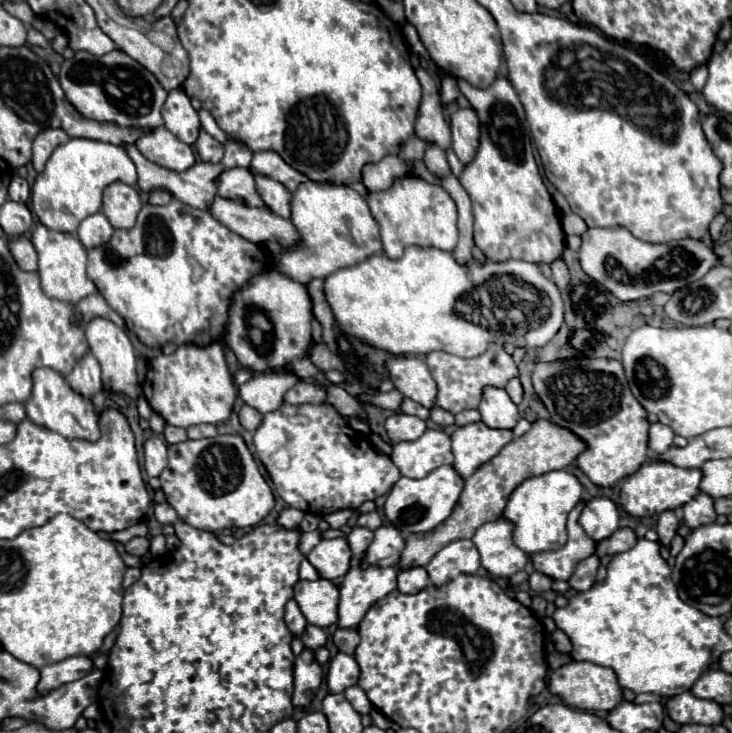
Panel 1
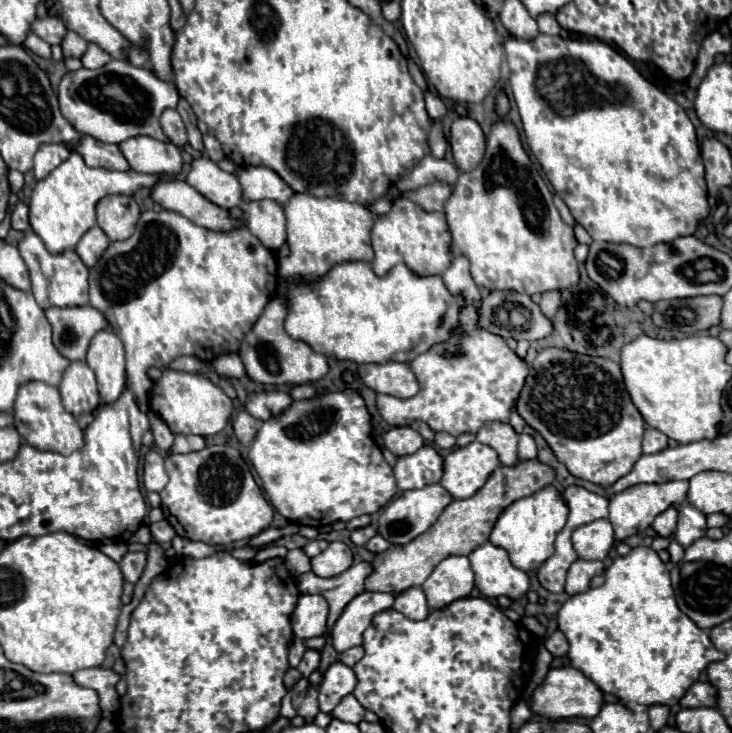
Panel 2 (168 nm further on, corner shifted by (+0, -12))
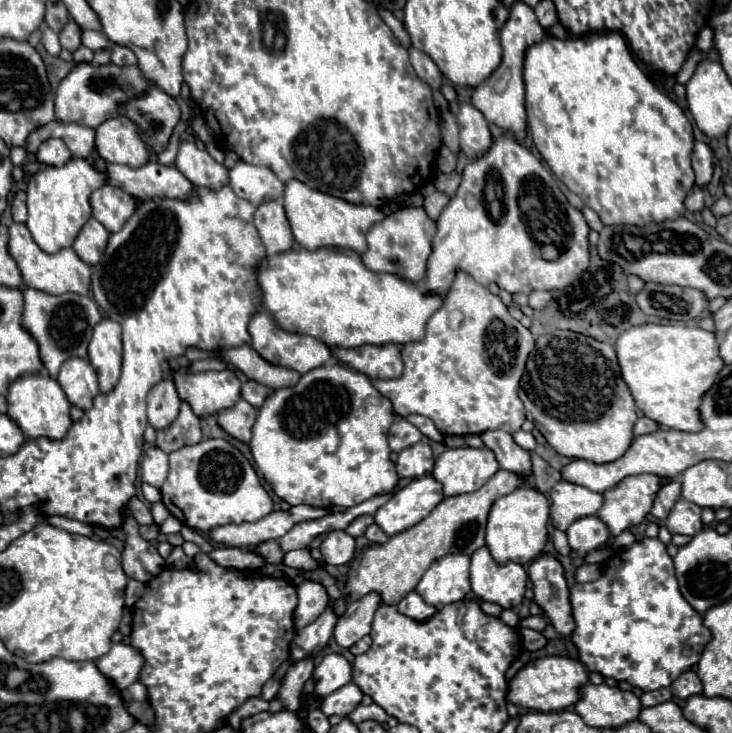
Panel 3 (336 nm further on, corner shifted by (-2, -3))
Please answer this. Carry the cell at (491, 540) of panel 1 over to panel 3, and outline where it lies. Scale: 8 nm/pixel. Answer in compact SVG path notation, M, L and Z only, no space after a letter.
M487 547L471 555L471 589L481 601L493 601L501 607L517 607L527 587L527 571L519 563L499 565Z

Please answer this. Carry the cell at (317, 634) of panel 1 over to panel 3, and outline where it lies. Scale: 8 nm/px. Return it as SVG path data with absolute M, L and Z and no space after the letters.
M305 657L301 661L297 661L285 675L283 683L281 683L281 689L277 693L277 699L283 701L285 709L289 711L297 711L299 707L299 695L303 693L303 685L305 681L311 677L313 673L313 659L311 657Z

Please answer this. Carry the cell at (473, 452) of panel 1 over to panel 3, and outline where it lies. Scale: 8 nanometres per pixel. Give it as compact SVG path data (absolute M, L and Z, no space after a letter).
M457 447L437 457L431 475L443 483L445 497L451 497L477 491L497 471L499 463L489 447Z

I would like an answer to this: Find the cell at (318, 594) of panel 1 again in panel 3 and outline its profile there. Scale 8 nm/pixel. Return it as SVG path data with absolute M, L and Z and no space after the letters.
M305 581L297 585L297 595L299 595L299 603L293 613L293 621L295 621L295 627L301 629L313 623L325 611L329 603L329 593L321 583Z

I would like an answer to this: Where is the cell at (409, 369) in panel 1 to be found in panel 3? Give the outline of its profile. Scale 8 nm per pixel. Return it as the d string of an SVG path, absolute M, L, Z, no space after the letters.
M363 345L357 349L333 349L333 355L371 379L397 379L403 373L401 351L397 345Z

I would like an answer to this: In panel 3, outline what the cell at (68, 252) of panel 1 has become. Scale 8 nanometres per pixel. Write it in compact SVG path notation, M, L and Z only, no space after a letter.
M13 223L11 225L11 255L15 257L25 285L49 295L63 295L63 293L79 293L87 295L91 287L91 267L71 249L61 249L57 253L45 253L31 237L25 223Z

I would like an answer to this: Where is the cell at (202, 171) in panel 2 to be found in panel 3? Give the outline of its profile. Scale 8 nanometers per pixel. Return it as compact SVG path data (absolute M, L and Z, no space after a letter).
M181 143L179 155L175 159L175 167L183 171L183 175L193 181L197 187L221 189L229 183L229 171L225 165L217 163L207 151L199 149L195 143Z

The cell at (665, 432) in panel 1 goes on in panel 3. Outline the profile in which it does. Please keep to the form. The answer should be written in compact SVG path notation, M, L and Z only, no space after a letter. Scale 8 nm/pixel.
M639 417L637 423L635 423L635 435L649 435L649 433L655 433L659 431L659 423L655 423L653 419L649 417Z

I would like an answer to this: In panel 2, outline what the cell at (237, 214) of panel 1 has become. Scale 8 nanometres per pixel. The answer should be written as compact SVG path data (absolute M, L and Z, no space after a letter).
M163 180L155 184L151 190L151 200L161 204L165 210L173 210L209 230L225 232L237 226L237 222L229 218L227 210L201 196L183 180Z

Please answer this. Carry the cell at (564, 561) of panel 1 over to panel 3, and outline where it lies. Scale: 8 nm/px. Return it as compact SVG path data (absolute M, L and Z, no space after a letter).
M559 481L551 491L551 523L565 531L573 521L595 515L603 505L603 495L571 481Z

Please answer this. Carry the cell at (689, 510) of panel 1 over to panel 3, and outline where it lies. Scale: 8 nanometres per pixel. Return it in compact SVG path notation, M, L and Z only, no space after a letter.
M679 499L669 513L665 527L671 533L679 533L679 535L699 533L705 527L701 521L701 507L695 503L687 503L685 499Z

